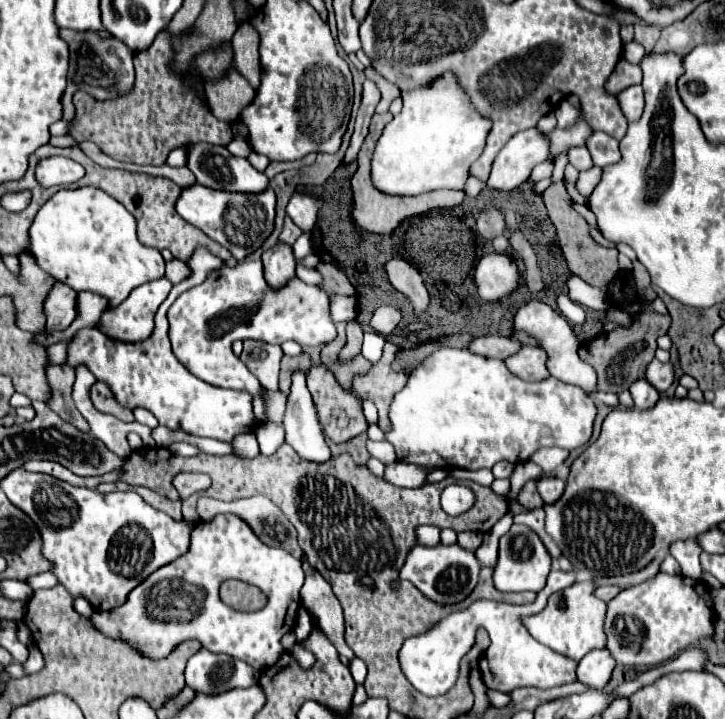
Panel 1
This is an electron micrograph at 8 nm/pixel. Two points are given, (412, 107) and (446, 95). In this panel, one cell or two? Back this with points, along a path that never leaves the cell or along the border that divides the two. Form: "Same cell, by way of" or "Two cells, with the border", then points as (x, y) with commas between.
Same cell, by way of (429, 100)

